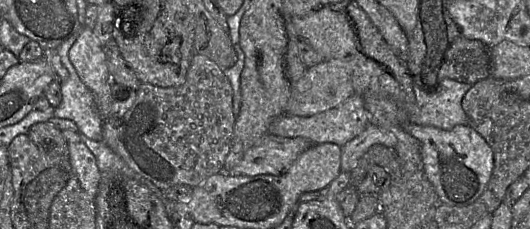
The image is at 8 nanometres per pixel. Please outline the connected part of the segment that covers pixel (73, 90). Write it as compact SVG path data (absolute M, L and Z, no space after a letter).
M73 34L57 48L61 61L69 72L69 78L61 84L62 101L55 108L54 116L74 121L80 134L96 141L102 141L104 120L99 114L92 92L81 81L69 57L69 51L78 37L79 34Z

